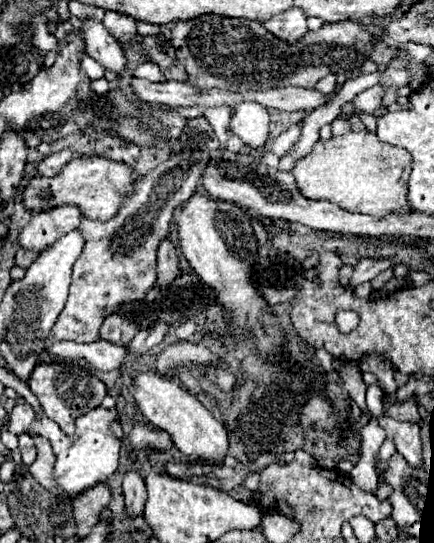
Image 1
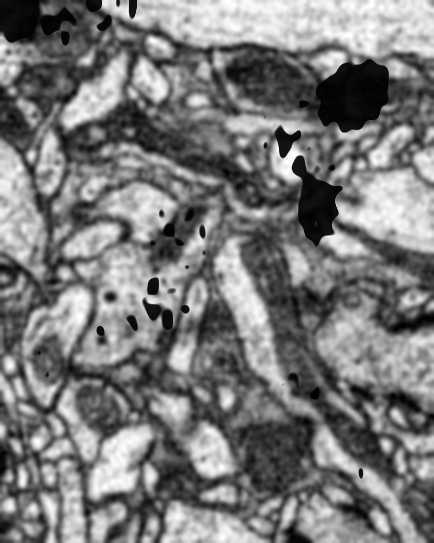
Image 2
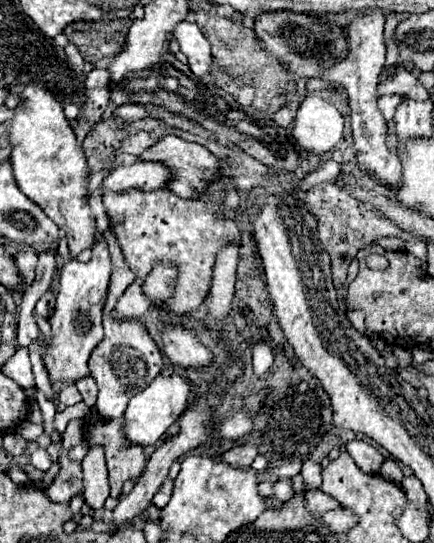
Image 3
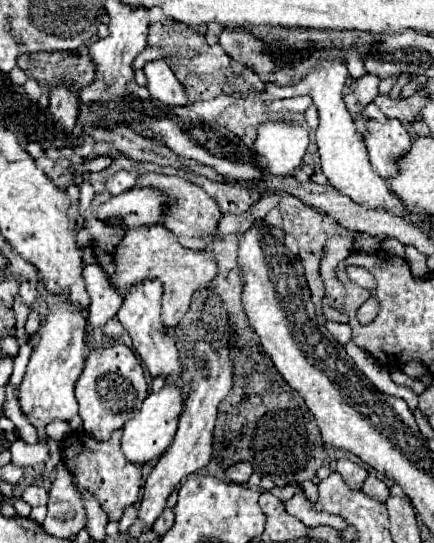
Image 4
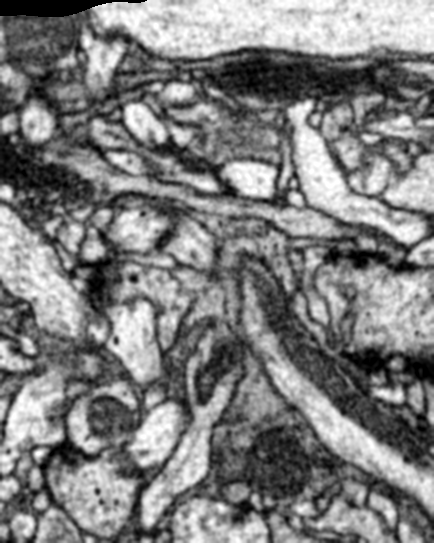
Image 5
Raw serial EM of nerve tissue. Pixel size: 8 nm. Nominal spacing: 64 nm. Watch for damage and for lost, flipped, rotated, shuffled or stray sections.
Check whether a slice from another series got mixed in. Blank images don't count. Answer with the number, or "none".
none

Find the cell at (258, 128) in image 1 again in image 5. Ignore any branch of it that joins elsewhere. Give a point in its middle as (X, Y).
(256, 180)

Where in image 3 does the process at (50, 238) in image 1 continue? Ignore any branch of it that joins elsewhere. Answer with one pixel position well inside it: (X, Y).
(152, 177)

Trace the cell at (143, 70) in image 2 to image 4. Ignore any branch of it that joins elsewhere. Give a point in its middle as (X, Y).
(163, 85)

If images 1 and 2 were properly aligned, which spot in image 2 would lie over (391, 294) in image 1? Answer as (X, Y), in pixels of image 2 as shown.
(417, 332)

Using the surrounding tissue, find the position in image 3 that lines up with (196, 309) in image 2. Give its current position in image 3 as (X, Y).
(227, 265)

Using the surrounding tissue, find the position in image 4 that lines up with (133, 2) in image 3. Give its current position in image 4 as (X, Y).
(87, 31)

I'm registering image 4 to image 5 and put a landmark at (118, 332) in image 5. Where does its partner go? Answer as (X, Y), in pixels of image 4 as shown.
(127, 304)

